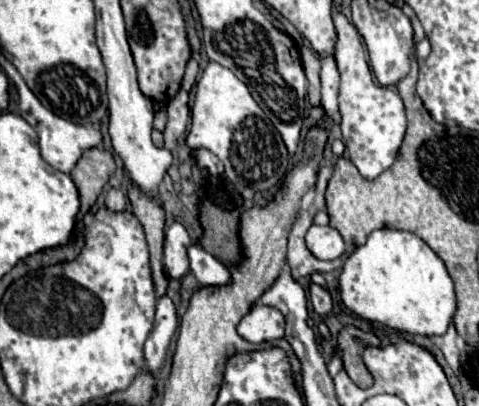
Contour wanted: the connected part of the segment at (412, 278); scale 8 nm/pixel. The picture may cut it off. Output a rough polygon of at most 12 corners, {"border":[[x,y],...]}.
{"border":[[374,230],[340,274],[360,318],[442,336],[452,278],[416,234]]}

